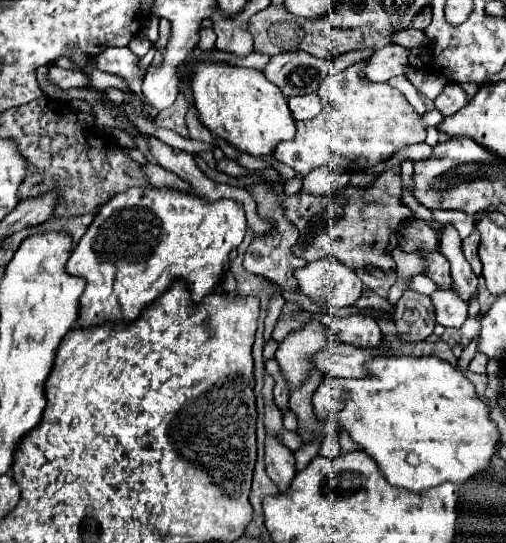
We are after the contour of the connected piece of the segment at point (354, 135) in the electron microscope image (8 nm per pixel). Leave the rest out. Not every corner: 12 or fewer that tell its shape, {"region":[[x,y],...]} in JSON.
{"region":[[355,67],[323,79],[323,105],[273,153],[295,169],[375,167],[441,123]]}

